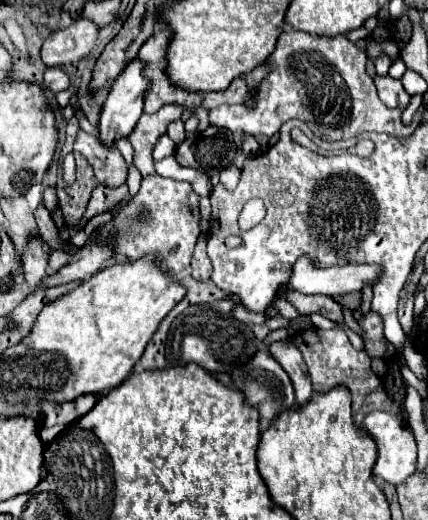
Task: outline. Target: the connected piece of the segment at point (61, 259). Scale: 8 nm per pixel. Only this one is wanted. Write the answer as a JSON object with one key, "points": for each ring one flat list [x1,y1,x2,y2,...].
{"points":[[54,250,48,258,48,274,56,274,62,266,66,266,70,260,70,254,64,250]]}

